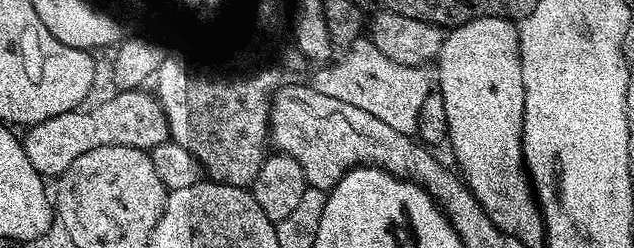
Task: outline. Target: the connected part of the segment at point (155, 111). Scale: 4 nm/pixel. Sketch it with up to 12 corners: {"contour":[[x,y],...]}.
{"contour":[[114,92],[91,110],[29,127],[32,168],[59,176],[78,156],[150,152],[170,129],[155,95]]}

